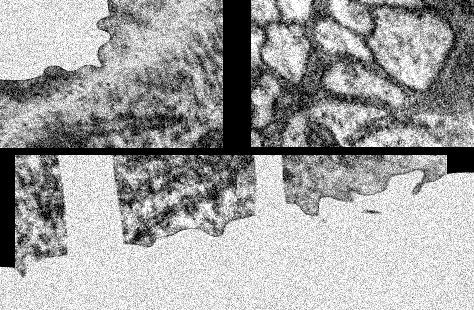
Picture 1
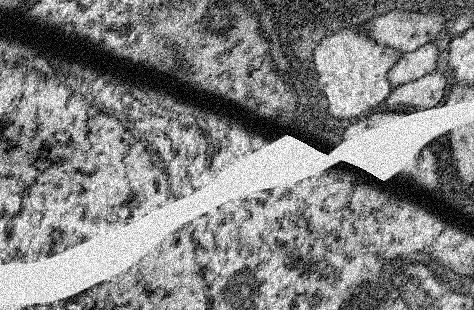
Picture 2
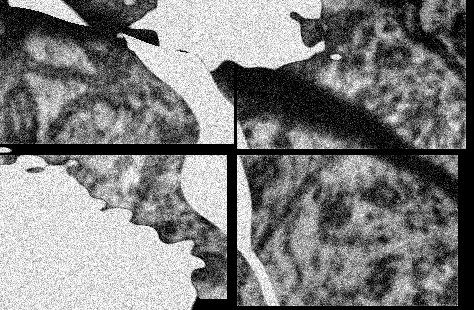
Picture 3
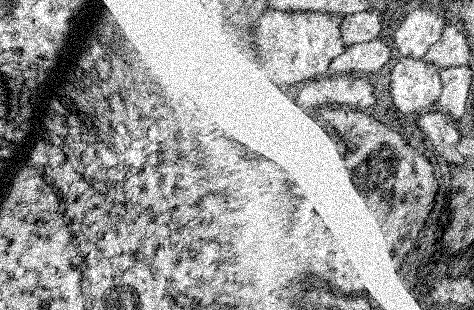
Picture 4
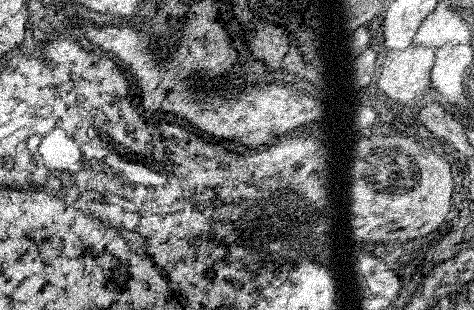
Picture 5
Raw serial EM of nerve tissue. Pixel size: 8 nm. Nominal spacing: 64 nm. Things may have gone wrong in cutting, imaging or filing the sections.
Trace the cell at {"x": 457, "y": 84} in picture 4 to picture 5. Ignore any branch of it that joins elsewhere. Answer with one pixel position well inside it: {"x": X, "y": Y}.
{"x": 453, "y": 62}

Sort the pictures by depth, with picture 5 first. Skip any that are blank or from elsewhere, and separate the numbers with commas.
5, 3, 2, 1, 4

